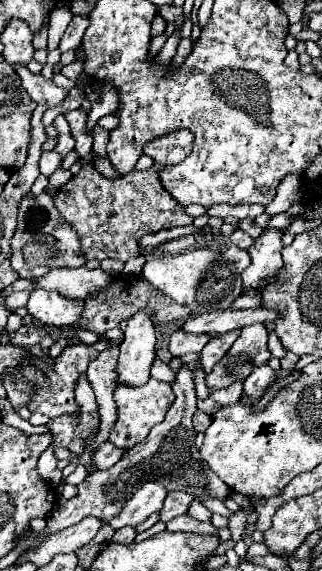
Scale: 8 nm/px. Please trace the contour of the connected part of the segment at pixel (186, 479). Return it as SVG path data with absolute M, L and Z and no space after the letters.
M188 364L176 374L176 382L172 384L176 400L168 408L166 418L150 430L150 436L146 436L146 440L142 440L132 450L128 450L116 466L88 474L84 478L84 482L78 486L76 498L72 498L72 500L58 498L58 506L52 508L52 512L46 516L46 530L42 534L28 530L28 532L24 532L24 536L16 538L16 544L22 546L24 550L38 548L48 536L52 536L68 526L78 524L86 516L96 516L104 522L110 522L116 514L122 512L128 496L132 496L132 492L136 492L136 488L140 488L140 484L144 484L148 480L160 480L160 484L164 484L164 488L168 492L174 492L174 490L190 492L190 496L194 496L194 498L198 498L198 496L226 498L230 494L230 488L208 468L208 464L204 464L204 460L194 444L196 432L192 426L192 414L196 412L196 390L194 390L194 382L192 382L192 370L200 370L200 364Z

